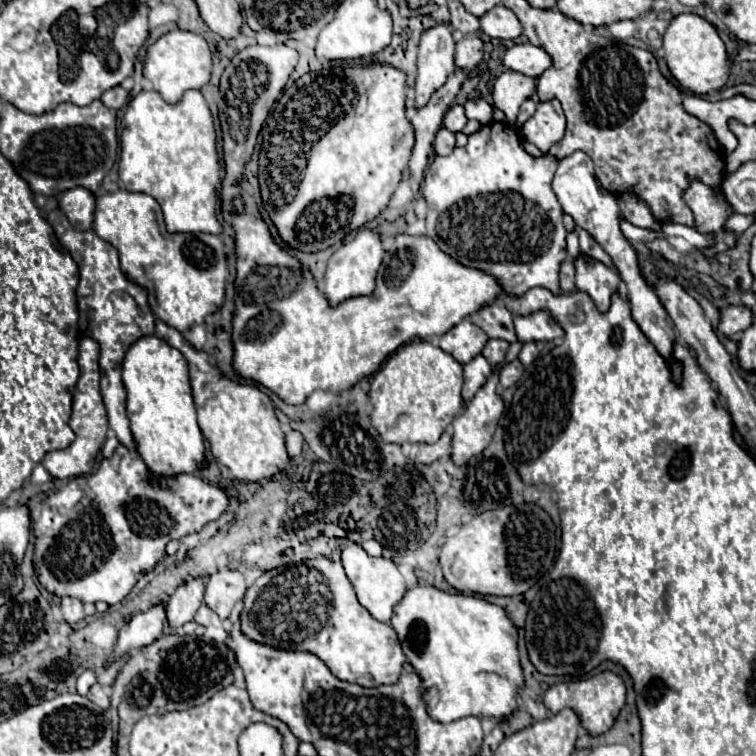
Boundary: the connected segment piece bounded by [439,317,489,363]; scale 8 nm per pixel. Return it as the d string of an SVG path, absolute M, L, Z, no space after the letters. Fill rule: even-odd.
M469 317L439 337L439 347L451 353L459 363L471 361L487 343L487 335Z

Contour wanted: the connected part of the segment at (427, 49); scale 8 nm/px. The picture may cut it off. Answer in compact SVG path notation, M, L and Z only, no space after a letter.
M439 23L423 31L417 67L419 73L415 79L415 103L417 107L423 107L429 97L445 83L447 75L455 71L455 41L451 25Z

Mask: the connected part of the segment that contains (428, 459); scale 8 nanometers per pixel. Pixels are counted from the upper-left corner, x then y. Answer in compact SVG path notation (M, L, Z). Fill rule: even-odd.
M447 431L441 435L441 439L437 443L413 443L409 457L415 463L429 465L441 457L447 457L449 453L451 453L451 433Z

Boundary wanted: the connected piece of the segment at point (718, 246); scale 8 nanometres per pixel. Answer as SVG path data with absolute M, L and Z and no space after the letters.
M695 181L685 191L683 199L695 215L695 229L701 233L715 233L715 237L717 237L715 247L705 249L707 255L715 255L715 253L725 251L735 245L737 237L733 233L723 231L725 219L733 213L731 205L725 201L723 193L713 193L711 187L703 185L701 181Z

